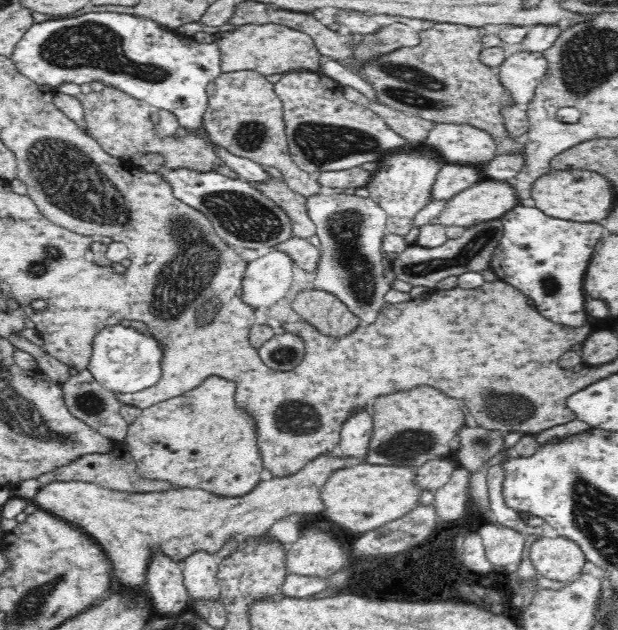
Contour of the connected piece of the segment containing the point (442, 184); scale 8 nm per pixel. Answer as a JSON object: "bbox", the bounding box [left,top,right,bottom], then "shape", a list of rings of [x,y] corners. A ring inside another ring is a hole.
{"bbox":[430,163,483,202],"shape":[[[444,163],[437,174],[430,202],[448,202],[462,190],[483,180],[480,169],[476,166],[461,166],[460,164]]]}

